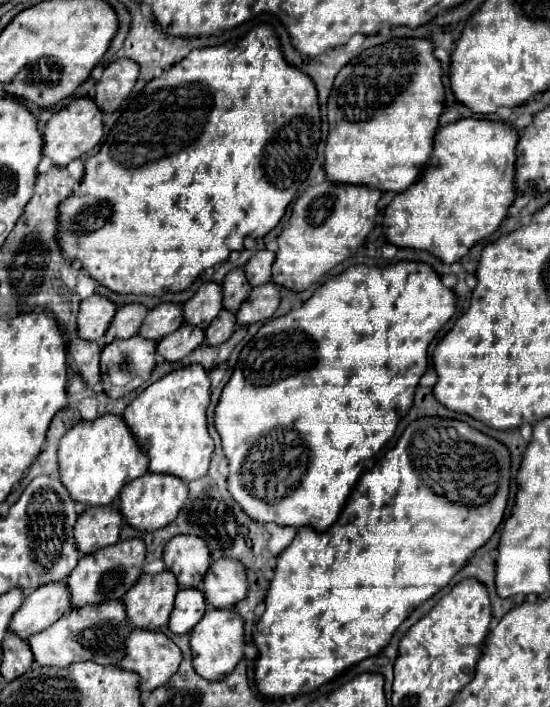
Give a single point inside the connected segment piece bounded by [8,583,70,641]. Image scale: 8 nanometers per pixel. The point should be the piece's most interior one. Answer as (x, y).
(40, 609)

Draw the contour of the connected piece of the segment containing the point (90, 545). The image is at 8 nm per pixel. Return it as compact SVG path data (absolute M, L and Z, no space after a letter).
M88 507L78 517L74 525L74 541L76 549L82 555L90 555L102 547L114 545L120 539L122 515L114 507Z

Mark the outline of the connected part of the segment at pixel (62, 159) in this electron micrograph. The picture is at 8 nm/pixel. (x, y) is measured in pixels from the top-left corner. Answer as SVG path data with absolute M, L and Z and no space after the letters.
M82 97L82 99L74 99L68 107L56 111L50 121L46 123L44 131L42 131L42 139L44 139L44 147L42 147L42 155L50 157L52 163L56 167L66 167L70 161L78 159L80 155L88 153L94 145L98 145L98 141L102 139L102 117L100 111L96 111L96 105L92 103L92 99Z

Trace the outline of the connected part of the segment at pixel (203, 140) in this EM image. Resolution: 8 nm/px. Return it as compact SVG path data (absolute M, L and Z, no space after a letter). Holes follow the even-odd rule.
M269 20L268 23L254 24L242 39L234 43L194 49L188 53L188 57L184 57L184 61L180 61L178 65L164 71L160 77L146 83L146 87L138 93L138 97L132 99L128 109L122 111L116 125L110 129L108 137L104 139L100 151L84 163L84 177L78 189L74 191L74 195L60 201L60 207L58 207L56 241L58 241L60 253L68 261L80 261L82 271L86 271L88 277L92 277L96 283L120 295L136 293L136 295L160 297L168 291L172 293L186 291L204 269L226 261L226 249L240 251L244 247L242 243L246 237L260 239L278 225L288 203L296 195L298 187L306 179L316 159L318 141L320 141L320 109L318 109L318 95L316 95L314 81L308 75L304 75L300 69L284 61L278 45L278 37L274 35ZM268 113L274 115L272 123L266 121Z

